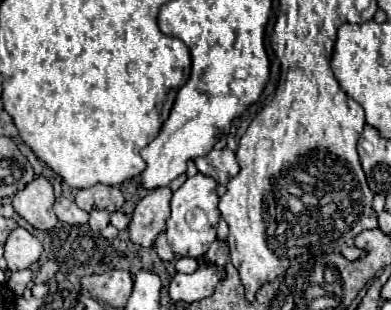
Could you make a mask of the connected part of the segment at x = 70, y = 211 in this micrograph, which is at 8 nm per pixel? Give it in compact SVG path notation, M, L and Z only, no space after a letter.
M57 195L57 197L55 197L53 209L55 209L55 215L59 217L59 221L63 221L63 223L67 223L67 225L83 225L83 223L89 221L87 211L79 209L79 207L75 205L75 201L71 201L71 199L65 197L65 195Z

